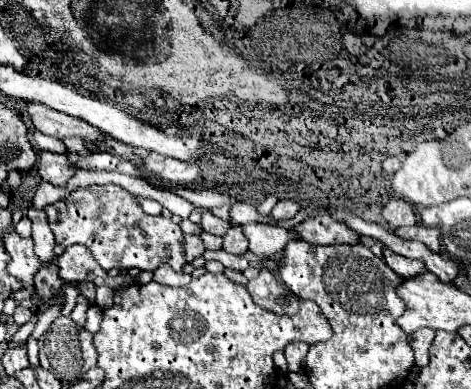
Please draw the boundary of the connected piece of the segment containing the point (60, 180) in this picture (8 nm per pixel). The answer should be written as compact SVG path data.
M41 152L39 154L37 172L43 180L47 180L55 186L65 186L67 180L75 174L75 170L67 164L65 154L53 154L53 152Z

